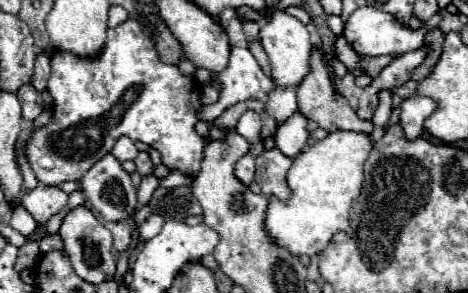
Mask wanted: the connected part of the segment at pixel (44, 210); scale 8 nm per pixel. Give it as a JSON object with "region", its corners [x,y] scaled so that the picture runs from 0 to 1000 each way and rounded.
{"region":[[[79,631],[75,645],[58,652],[45,672],[45,693],[75,741],[75,754],[83,768],[96,768],[105,741],[113,741],[130,706],[139,706],[143,672],[147,666],[139,652],[130,652],[126,638]]]}

